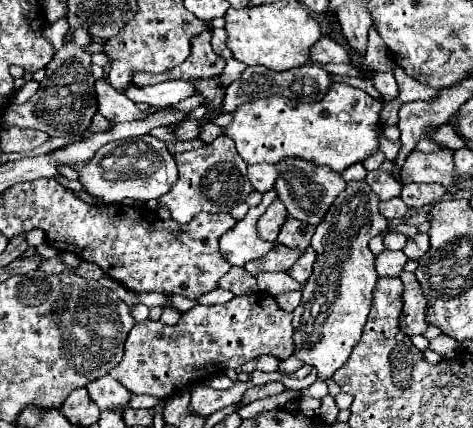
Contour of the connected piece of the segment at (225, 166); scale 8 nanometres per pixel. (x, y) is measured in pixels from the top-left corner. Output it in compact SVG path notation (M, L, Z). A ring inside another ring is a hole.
M227 136L215 138L211 144L205 144L197 150L175 154L173 158L177 162L179 180L165 196L159 198L159 202L169 208L171 218L179 224L187 224L199 212L231 212L233 206L245 202L245 198L255 192L255 188L247 180L247 164L237 154L233 140Z

